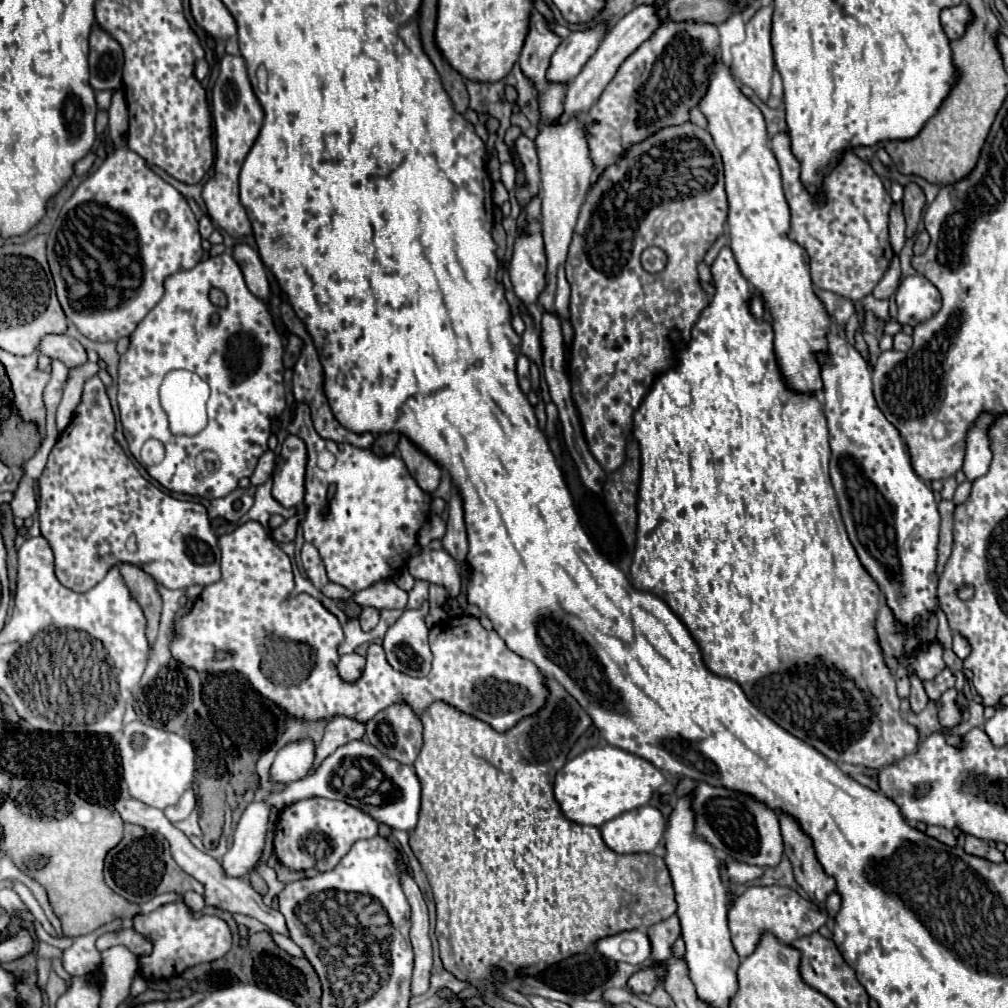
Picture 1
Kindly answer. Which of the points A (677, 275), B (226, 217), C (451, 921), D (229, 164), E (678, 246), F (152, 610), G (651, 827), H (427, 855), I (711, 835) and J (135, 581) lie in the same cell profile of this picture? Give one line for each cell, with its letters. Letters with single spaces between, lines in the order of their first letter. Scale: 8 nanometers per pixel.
A E
B D
C H
F J
G
I

